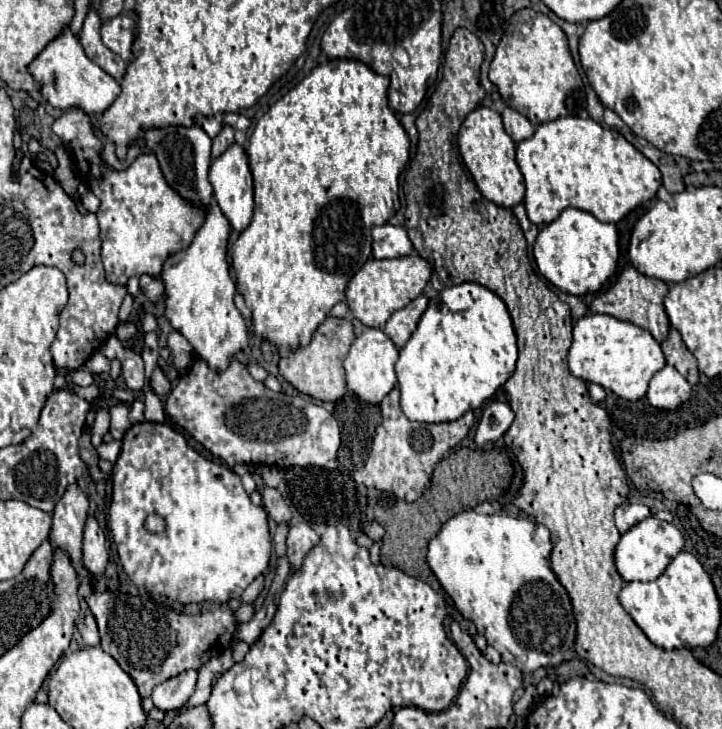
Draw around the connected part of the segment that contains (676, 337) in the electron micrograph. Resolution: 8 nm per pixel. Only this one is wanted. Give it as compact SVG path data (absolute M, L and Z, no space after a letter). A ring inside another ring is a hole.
M670 328L666 340L660 346L662 346L662 352L666 356L666 364L674 366L680 374L684 374L690 384L696 384L698 382L696 358L690 354L690 350L686 348L686 344L682 342L678 330Z

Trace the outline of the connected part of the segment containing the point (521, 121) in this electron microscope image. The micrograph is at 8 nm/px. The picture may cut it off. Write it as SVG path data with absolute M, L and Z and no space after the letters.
M504 108L502 112L502 122L504 122L504 130L506 134L514 140L514 142L520 142L520 140L526 140L534 134L534 128L532 124L528 122L526 116L522 116L518 110L514 108Z

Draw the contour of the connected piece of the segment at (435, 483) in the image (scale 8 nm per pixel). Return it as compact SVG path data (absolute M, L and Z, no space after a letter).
M460 448L434 466L428 490L414 502L406 502L398 498L386 500L380 492L370 490L366 518L380 522L386 530L382 536L380 562L384 566L394 566L406 572L408 576L422 578L438 594L444 594L440 582L436 580L432 570L426 566L426 548L430 538L434 538L434 534L438 534L442 524L454 514L472 510L478 504L478 496L480 496L480 502L496 500L500 496L500 488L510 486L512 474L514 474L514 468L510 464L510 458L500 448L480 450L480 452L472 448Z

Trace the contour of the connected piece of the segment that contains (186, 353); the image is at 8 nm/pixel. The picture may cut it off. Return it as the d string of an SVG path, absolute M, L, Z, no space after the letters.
M172 330L170 336L168 336L168 348L172 350L176 370L178 370L180 374L184 374L184 372L190 368L192 360L194 360L194 350L192 350L190 342L188 342L180 332Z

